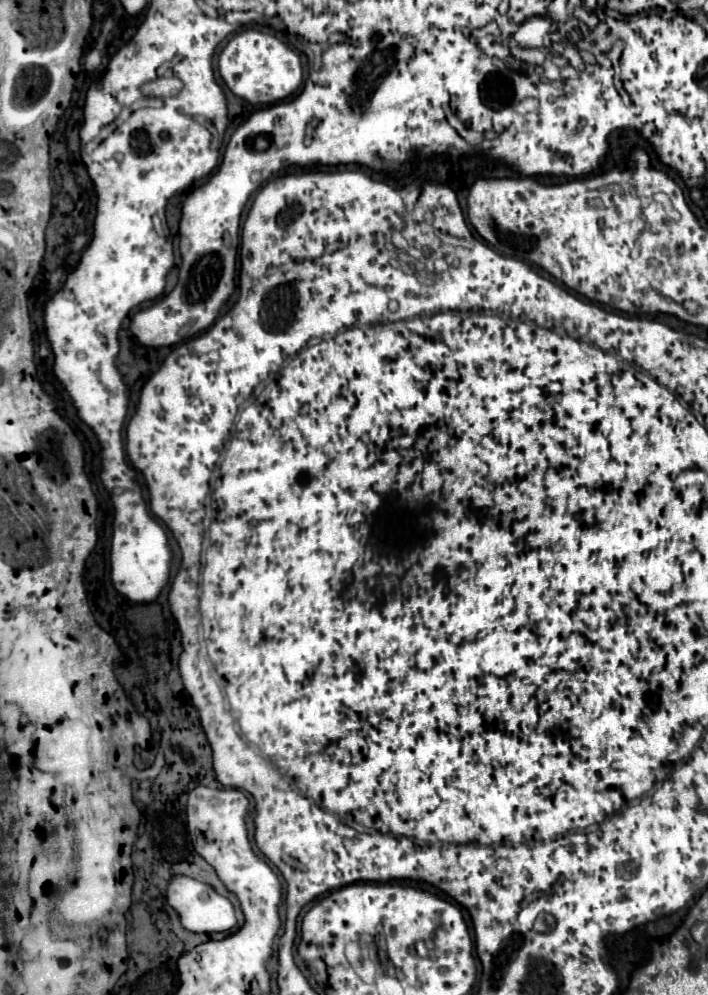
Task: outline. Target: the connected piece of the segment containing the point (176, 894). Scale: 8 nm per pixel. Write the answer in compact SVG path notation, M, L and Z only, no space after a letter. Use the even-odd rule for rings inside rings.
M174 875L166 887L166 901L168 905L180 915L180 923L184 929L194 933L216 933L216 931L228 931L236 925L236 915L232 903L218 895L210 885L196 881L186 875Z

